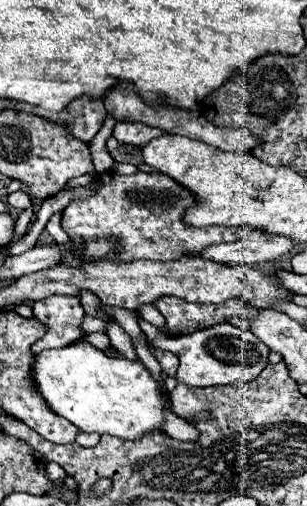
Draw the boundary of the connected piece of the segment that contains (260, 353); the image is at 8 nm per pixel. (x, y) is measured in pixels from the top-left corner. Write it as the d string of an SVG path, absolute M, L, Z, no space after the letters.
M140 317L137 320L152 347L170 351L180 361L176 375L164 379L164 385L168 391L174 391L178 383L184 383L188 387L216 387L216 385L230 385L230 383L248 383L256 379L262 373L262 369L268 365L270 349L252 331L240 329L232 323L222 323L222 325L202 329L184 337L168 337L166 333L160 333L148 321Z

